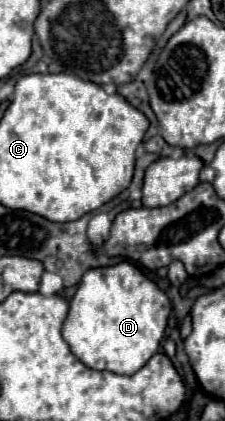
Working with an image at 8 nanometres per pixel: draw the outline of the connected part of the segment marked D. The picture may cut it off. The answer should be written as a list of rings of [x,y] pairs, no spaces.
[[[125,260],[115,266],[93,268],[83,274],[75,296],[71,298],[71,310],[63,326],[63,338],[69,344],[71,352],[85,366],[93,370],[109,370],[113,374],[135,374],[159,350],[171,310],[173,306],[169,296],[153,280],[149,280],[135,264]]]

